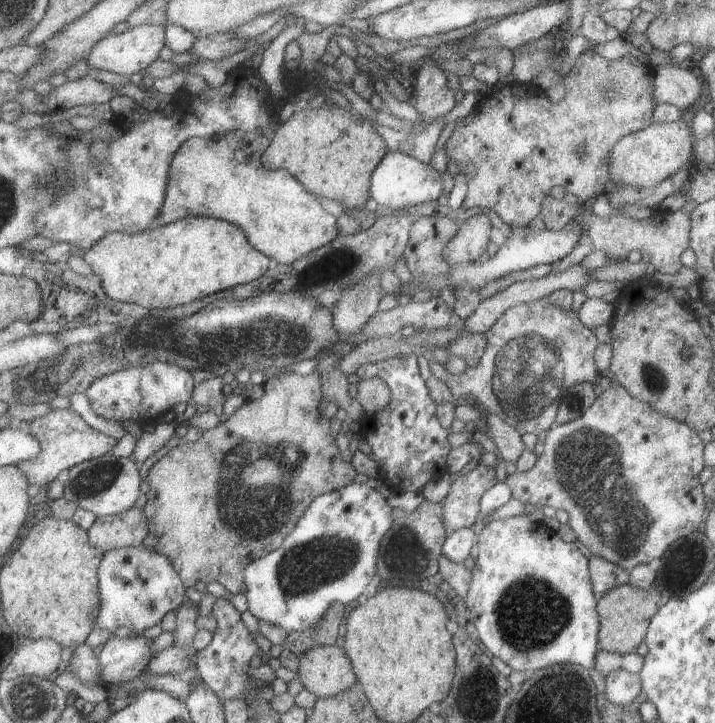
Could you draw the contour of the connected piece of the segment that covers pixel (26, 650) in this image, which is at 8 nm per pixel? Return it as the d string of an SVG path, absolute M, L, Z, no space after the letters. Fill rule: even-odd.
M51 638L22 641L2 672L1 679L12 680L25 676L51 677L61 666L63 647Z

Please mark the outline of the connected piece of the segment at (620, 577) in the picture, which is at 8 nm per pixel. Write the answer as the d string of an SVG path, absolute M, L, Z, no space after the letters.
M593 555L588 558L588 572L591 590L597 597L628 582L628 572Z

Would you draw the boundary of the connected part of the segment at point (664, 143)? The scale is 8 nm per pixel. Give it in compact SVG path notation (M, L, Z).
M687 118L671 123L652 121L646 128L631 132L613 144L607 158L609 186L656 186L679 168L693 167L693 144Z

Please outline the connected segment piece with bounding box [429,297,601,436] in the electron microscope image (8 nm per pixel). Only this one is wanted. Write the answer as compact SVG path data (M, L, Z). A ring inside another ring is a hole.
M547 297L507 308L484 336L486 346L475 366L463 374L449 374L430 358L432 377L443 382L460 401L468 399L495 414L519 435L548 431L555 424L563 390L576 383L593 382L601 374L593 361L597 338L572 310L555 308Z

